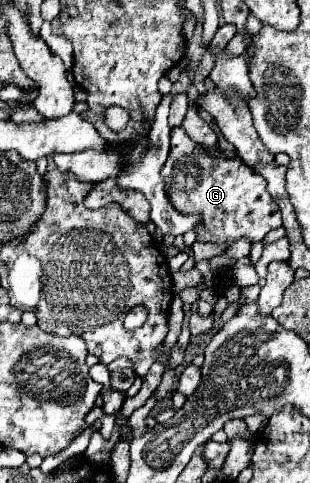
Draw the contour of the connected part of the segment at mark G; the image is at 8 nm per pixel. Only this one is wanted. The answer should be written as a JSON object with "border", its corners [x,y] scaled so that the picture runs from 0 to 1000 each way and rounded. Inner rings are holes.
{"border":[[[587,265],[555,269],[555,302],[542,331],[523,348],[535,393],[555,422],[594,443],[652,443],[658,468],[632,476],[639,501],[748,505],[787,489],[806,501],[839,501],[871,476],[910,468],[897,422],[858,393],[858,373],[813,356],[768,327],[690,327],[652,311],[645,298],[613,290]]]}

